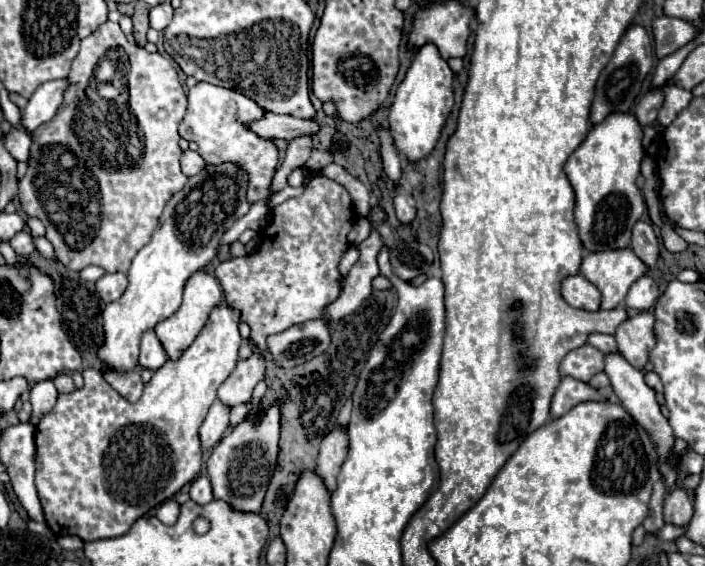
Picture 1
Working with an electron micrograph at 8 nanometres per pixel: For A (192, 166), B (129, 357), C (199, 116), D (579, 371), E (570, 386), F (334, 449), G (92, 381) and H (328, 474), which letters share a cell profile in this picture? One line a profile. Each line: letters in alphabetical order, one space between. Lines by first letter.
A
B
C
D
E
F H
G

